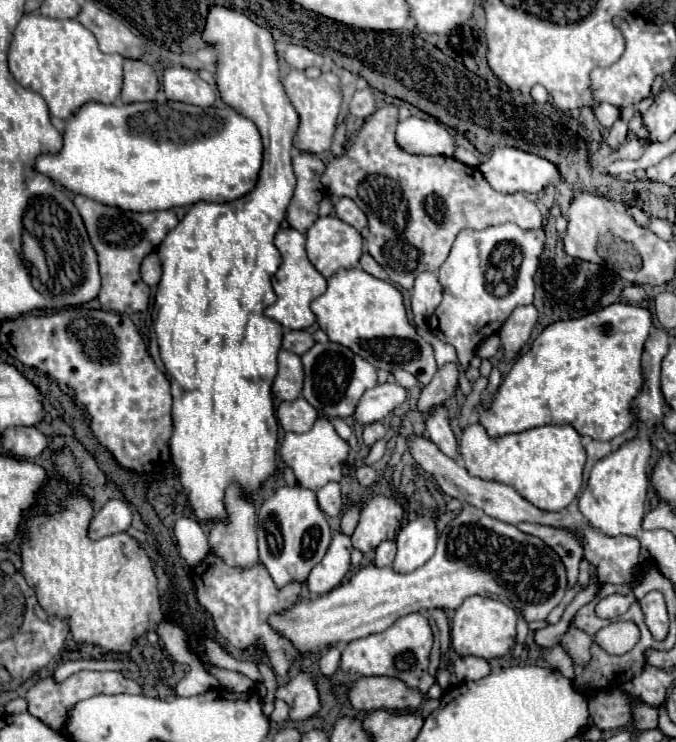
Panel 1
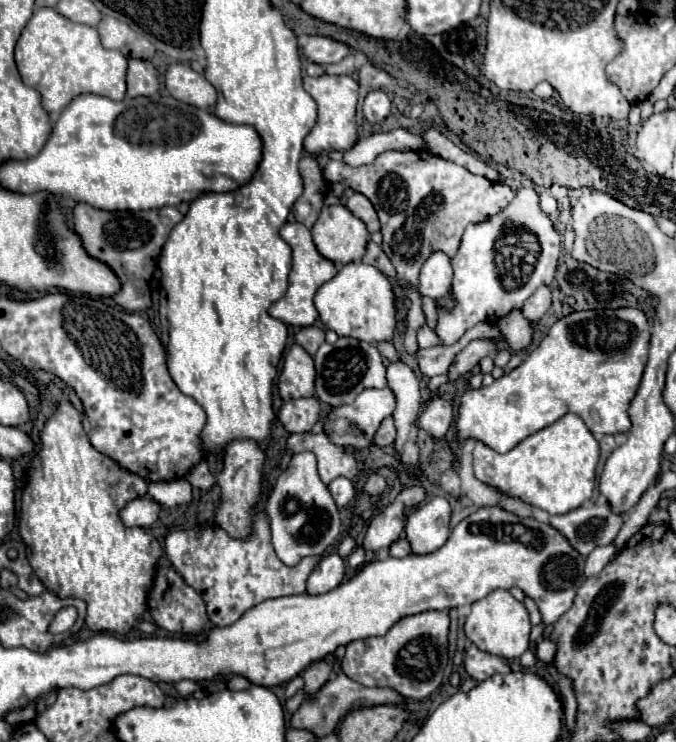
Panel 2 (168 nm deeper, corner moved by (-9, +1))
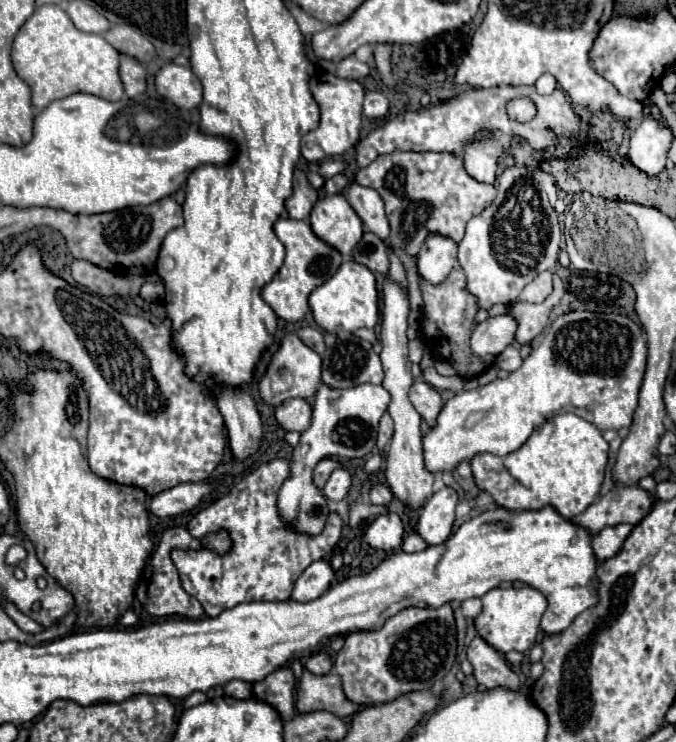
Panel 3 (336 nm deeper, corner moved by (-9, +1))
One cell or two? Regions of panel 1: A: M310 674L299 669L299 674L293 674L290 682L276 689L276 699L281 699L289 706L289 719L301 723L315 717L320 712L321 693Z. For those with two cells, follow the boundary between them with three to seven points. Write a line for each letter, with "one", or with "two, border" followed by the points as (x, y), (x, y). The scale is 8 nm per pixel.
A: one

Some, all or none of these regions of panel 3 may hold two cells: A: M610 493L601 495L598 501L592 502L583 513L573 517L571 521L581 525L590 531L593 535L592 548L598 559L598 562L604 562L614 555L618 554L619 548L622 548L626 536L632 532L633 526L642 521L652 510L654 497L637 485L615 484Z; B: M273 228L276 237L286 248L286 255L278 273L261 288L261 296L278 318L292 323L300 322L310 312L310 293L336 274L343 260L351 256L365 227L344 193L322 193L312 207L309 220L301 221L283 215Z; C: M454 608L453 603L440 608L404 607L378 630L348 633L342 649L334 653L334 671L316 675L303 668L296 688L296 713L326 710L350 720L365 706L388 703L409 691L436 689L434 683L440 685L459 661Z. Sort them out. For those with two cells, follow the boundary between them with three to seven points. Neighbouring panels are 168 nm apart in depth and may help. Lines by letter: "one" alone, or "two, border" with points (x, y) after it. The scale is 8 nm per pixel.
A: two, border (632, 526), (628, 522), (611, 523), (593, 535)
B: two, border (309, 220), (311, 229), (331, 244), (344, 258)
C: two, border (335, 671), (341, 681), (342, 693), (361, 707)

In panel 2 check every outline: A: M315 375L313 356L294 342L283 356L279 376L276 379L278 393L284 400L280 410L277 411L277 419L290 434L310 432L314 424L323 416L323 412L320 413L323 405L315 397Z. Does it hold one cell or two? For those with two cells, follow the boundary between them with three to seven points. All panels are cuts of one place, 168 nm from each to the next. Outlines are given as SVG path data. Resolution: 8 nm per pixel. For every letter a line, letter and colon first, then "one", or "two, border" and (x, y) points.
A: two, border (314, 396), (292, 398), (284, 402)

